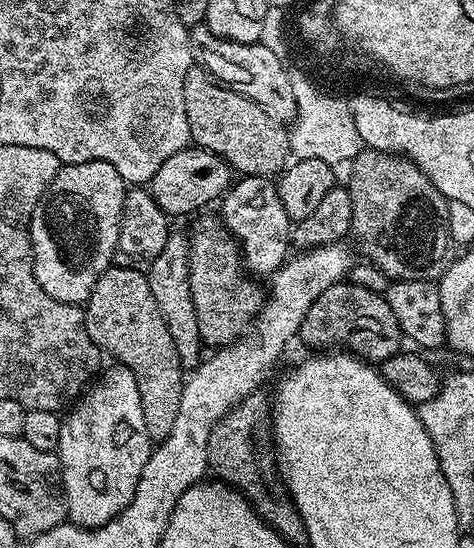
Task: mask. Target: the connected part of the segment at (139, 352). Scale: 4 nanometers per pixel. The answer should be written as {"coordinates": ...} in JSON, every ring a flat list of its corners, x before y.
{"coordinates":[[110,266,98,278,92,287,90,298,84,308,84,325,92,341,105,353,113,357,115,363,125,364,134,374,138,382,138,394,142,398,142,418,146,418,148,437,153,442,165,440,178,419,178,402,182,402,182,390,186,379,186,369,178,358,178,350,174,350,174,338,170,338,170,330,166,322,162,322,162,310,158,310,158,302,154,302,154,294,150,294,150,282,147,275,139,267]]}

